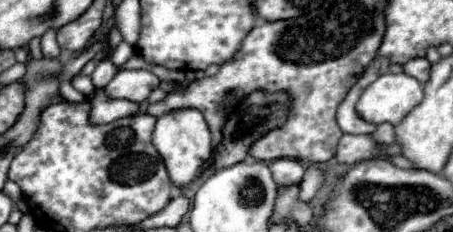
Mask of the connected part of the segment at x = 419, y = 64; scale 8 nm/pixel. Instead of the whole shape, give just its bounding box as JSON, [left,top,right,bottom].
[402,57,430,83]

